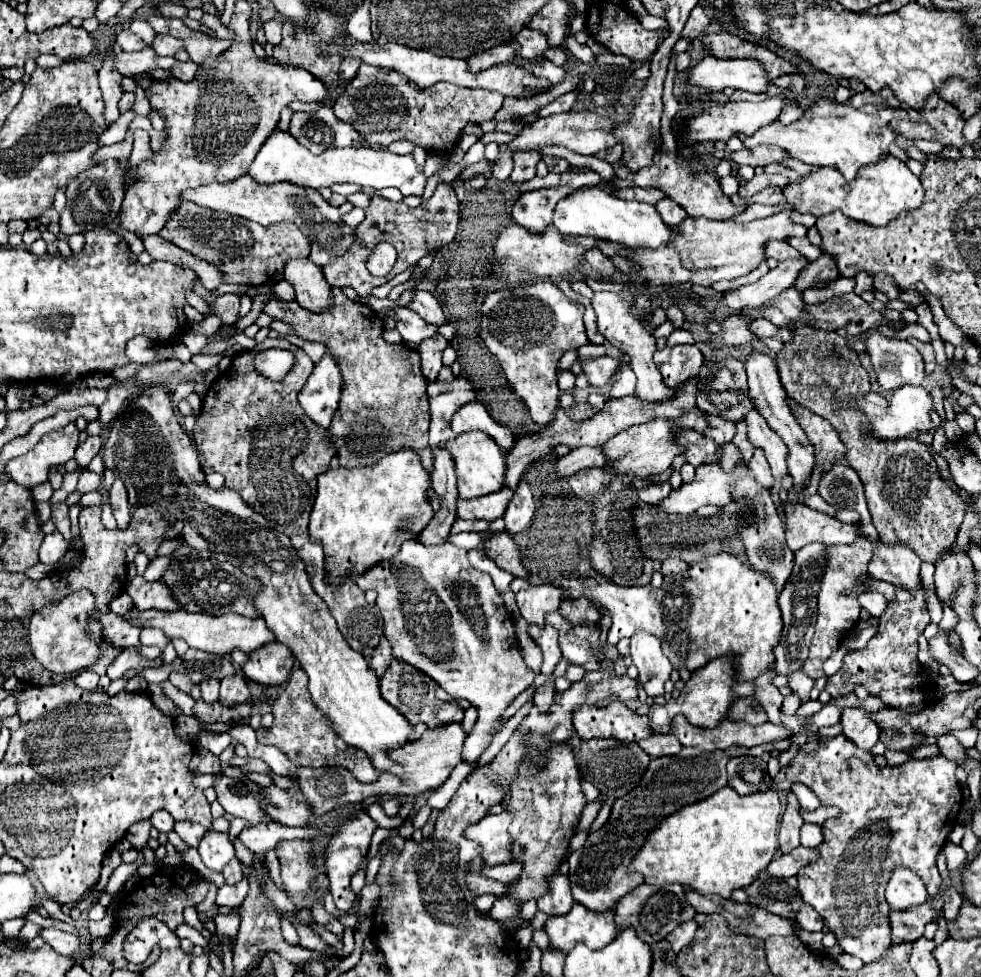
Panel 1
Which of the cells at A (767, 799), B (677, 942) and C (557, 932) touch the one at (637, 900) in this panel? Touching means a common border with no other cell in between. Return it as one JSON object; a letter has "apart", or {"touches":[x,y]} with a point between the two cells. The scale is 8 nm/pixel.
{"A":{"touches":[665,884]},"B":{"touches":[676,925]},"C":{"touches":[615,920]}}

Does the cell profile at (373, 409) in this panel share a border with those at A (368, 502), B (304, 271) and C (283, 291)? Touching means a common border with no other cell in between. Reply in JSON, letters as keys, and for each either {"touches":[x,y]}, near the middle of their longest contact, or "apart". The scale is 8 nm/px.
{"A":{"touches":[390,453]},"B":{"touches":[314,311]},"C":{"touches":[280,299]}}

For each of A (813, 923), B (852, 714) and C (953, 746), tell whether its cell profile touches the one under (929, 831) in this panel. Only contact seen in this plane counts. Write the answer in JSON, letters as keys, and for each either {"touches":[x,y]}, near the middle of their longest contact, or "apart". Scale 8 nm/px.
{"A":{"touches":[815,911]},"B":{"touches":[855,743]},"C":{"touches":[949,758]}}

